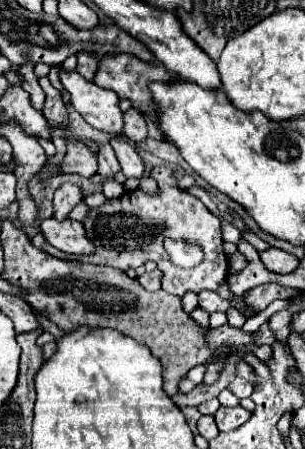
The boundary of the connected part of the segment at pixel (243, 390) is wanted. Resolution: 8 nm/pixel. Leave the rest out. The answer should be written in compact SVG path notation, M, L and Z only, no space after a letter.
M235 377L235 379L229 383L229 389L231 389L239 399L251 397L251 393L253 393L253 385L251 385L251 383L245 383L245 379L241 379L241 377Z

